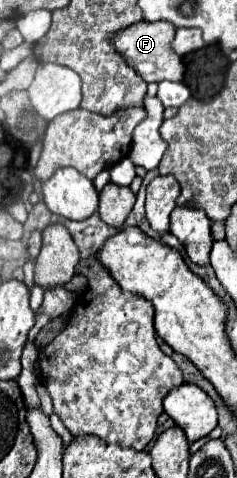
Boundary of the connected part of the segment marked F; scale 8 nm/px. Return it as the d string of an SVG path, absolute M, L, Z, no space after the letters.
M166 21L158 23L134 23L126 27L124 31L118 31L114 37L114 49L132 65L140 77L148 83L160 83L160 81L182 81L184 77L184 65L180 57L172 51L172 39L174 39L174 25Z

